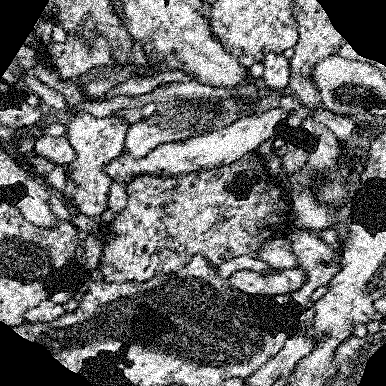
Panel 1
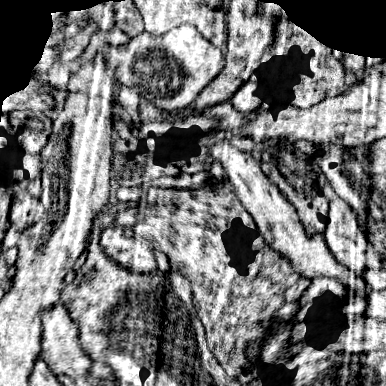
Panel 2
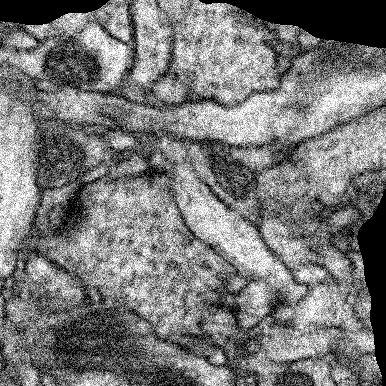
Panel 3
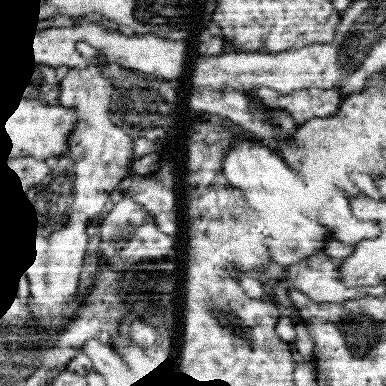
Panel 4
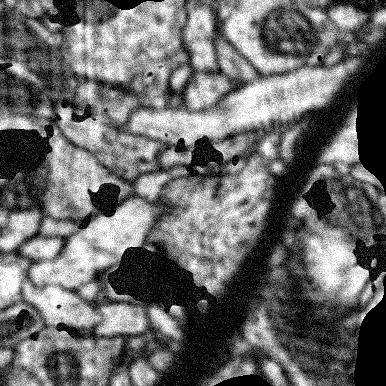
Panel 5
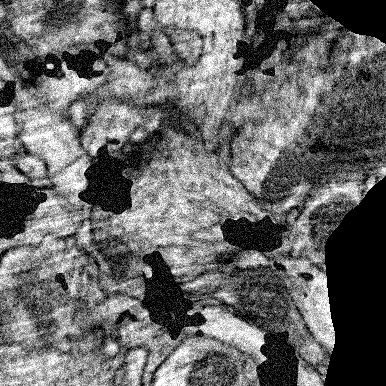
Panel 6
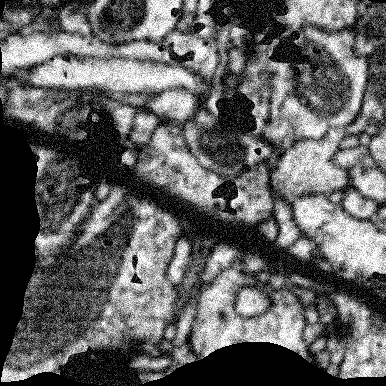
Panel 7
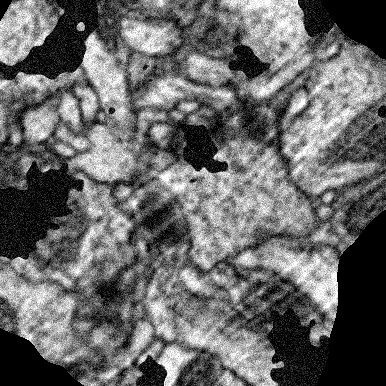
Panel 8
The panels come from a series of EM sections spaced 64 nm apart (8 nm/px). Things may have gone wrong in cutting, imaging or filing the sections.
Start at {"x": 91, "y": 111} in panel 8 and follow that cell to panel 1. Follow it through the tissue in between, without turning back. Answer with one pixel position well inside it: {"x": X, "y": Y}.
{"x": 58, "y": 149}

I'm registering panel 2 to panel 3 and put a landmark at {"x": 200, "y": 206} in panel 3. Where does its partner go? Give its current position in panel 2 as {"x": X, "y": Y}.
{"x": 272, "y": 212}

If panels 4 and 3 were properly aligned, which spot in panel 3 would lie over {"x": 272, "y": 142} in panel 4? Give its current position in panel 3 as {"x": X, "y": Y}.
{"x": 227, "y": 195}

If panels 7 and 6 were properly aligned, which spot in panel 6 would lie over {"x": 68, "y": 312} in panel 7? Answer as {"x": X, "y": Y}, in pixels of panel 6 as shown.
{"x": 351, "y": 118}

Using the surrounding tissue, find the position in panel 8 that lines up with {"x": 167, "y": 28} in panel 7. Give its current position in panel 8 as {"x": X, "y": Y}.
{"x": 171, "y": 346}

